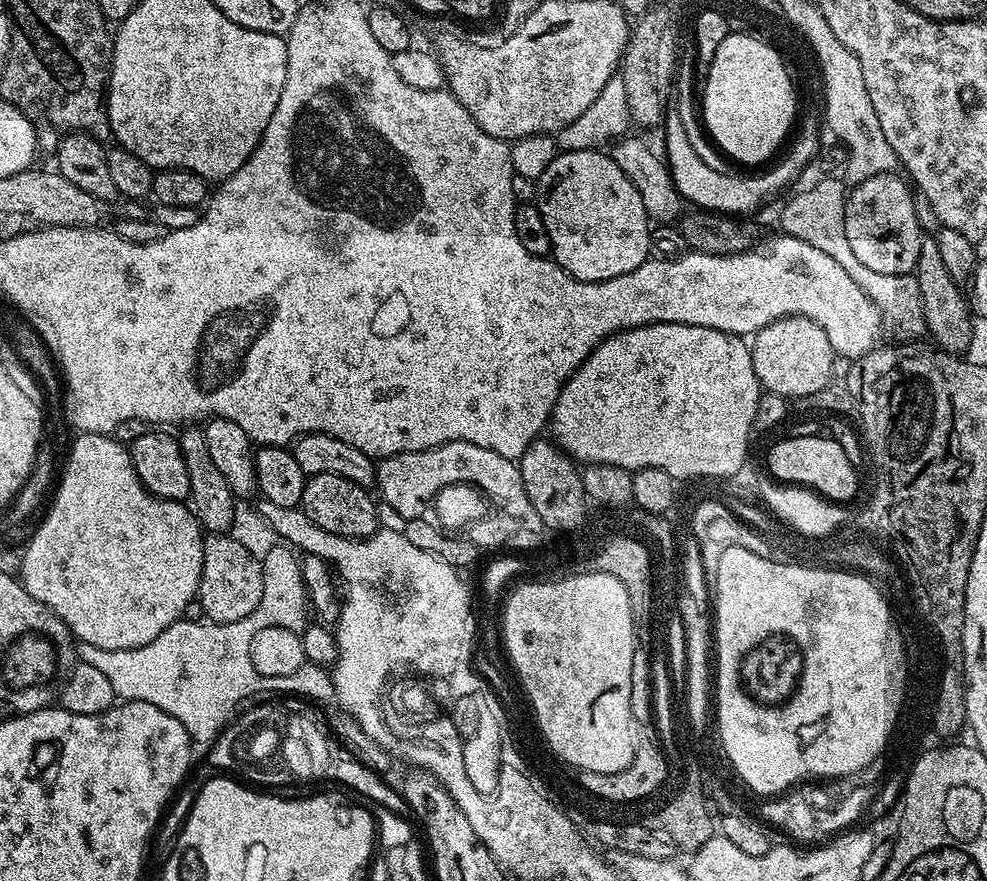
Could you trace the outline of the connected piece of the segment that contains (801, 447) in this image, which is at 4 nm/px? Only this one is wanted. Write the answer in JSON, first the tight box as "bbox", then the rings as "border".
{"bbox":[768,434,858,501],"border":[[[821,434],[810,437],[787,437],[771,445],[768,468],[771,479],[785,485],[815,490],[825,501],[848,500],[858,491],[856,467],[835,438]]]}

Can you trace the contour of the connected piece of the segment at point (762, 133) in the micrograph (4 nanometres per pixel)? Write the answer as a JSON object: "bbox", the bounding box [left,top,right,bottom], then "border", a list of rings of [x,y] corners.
{"bbox":[702,32,798,164],"border":[[[747,32],[734,33],[718,46],[710,74],[702,80],[702,123],[725,157],[733,156],[744,164],[771,161],[777,155],[776,147],[785,143],[784,135],[793,131],[798,92],[790,88],[785,61],[769,41]]]}

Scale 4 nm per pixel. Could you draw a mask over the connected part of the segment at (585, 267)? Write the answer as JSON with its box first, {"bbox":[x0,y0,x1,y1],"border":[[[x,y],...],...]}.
{"bbox":[535,150,650,282],"border":[[[578,150],[577,152],[560,152],[550,162],[550,166],[546,166],[546,170],[541,174],[540,179],[535,181],[536,185],[536,209],[542,214],[542,222],[546,222],[546,231],[550,233],[550,246],[552,247],[551,259],[561,264],[569,274],[574,278],[578,278],[582,282],[602,282],[610,278],[618,278],[618,274],[630,274],[634,270],[638,270],[638,266],[642,266],[644,260],[650,256],[650,221],[646,210],[642,206],[642,198],[638,194],[638,190],[634,190],[634,186],[630,182],[630,178],[626,178],[626,174],[622,174],[622,170],[618,170],[618,166],[613,162],[611,155],[605,154],[600,150],[587,152],[586,150]]]}

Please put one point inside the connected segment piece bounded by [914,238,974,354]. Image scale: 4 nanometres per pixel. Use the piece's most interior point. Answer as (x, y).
(947, 316)

